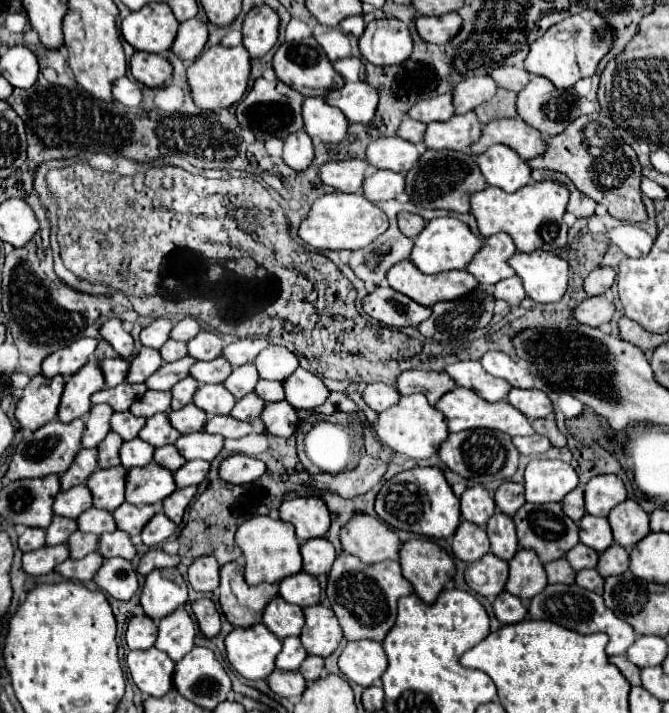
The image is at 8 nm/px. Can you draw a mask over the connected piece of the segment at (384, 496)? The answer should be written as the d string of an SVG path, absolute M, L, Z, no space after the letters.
M413 467L409 471L401 471L395 477L391 477L377 493L375 511L393 529L427 527L425 537L431 537L431 539L451 537L461 519L459 499L451 491L439 467Z

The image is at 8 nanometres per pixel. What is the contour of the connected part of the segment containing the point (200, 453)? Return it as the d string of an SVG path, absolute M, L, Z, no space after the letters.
M197 431L197 433L191 433L191 435L181 435L177 439L175 447L179 449L179 453L187 461L193 461L193 459L213 461L219 455L219 451L223 449L223 443L225 443L225 439L219 437L219 435Z

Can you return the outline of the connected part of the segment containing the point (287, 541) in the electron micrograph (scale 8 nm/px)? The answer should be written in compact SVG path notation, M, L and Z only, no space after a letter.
M253 517L245 521L237 533L235 541L243 551L245 557L245 581L255 585L255 583L279 583L283 577L289 577L293 573L301 571L301 553L299 553L299 543L295 537L295 527L287 525L281 519L271 519L271 517Z

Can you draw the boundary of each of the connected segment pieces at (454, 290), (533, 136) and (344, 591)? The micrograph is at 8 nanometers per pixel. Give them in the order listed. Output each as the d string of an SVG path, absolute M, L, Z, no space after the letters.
M399 261L387 271L387 283L399 293L405 293L413 301L425 307L433 307L437 301L457 299L477 287L477 281L467 271L451 271L439 273L435 277L427 277L419 273L411 261Z
M521 117L497 119L497 121L487 123L483 127L481 139L475 145L471 145L471 149L473 153L483 153L495 143L503 143L515 149L525 161L539 157L547 151L547 143L543 135L537 129L531 129Z
M353 555L337 557L329 573L329 583L327 583L327 599L343 627L347 641L359 641L359 639L383 641L387 631L395 623L399 597L411 595L411 593L413 593L413 587L403 577L397 561L367 565L367 563L361 563Z

